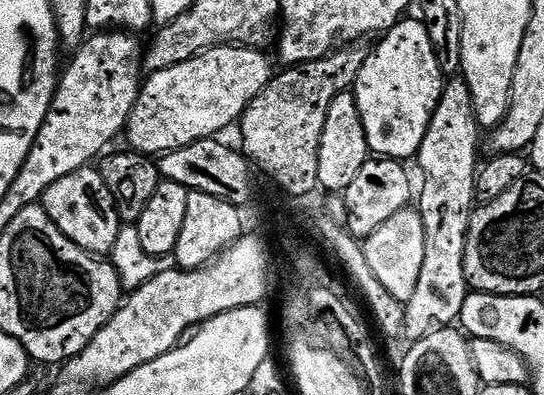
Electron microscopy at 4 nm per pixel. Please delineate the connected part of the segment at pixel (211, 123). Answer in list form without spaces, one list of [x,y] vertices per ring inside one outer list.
[[[249,45],[216,47],[214,51],[196,55],[191,61],[183,61],[183,65],[152,72],[144,80],[141,95],[129,118],[128,146],[138,155],[160,157],[168,151],[178,151],[200,139],[220,136],[224,127],[229,127],[232,123],[234,126],[249,106],[249,102],[269,84],[275,74],[274,68],[269,68],[268,57],[260,55],[257,51],[260,50]]]

